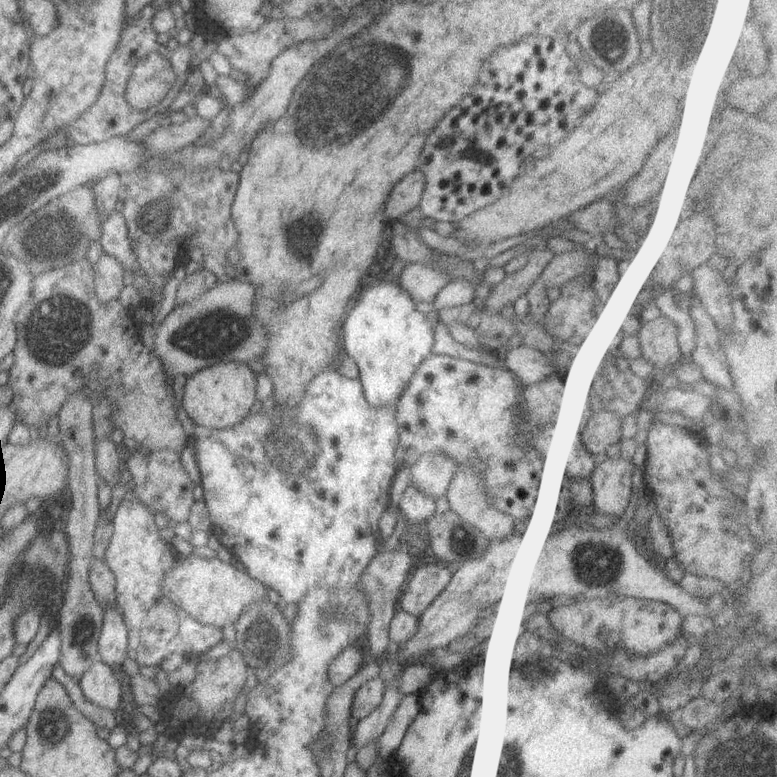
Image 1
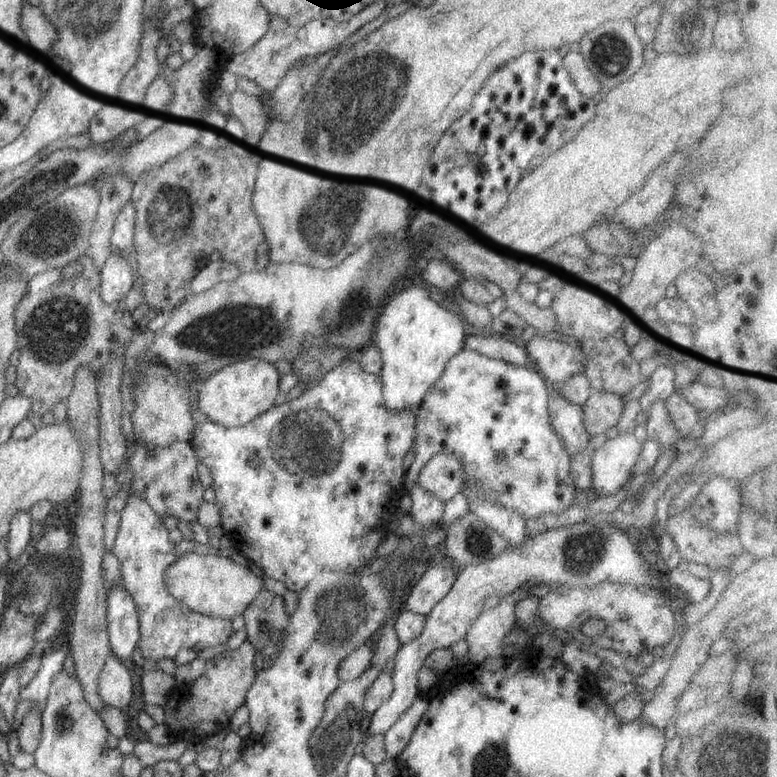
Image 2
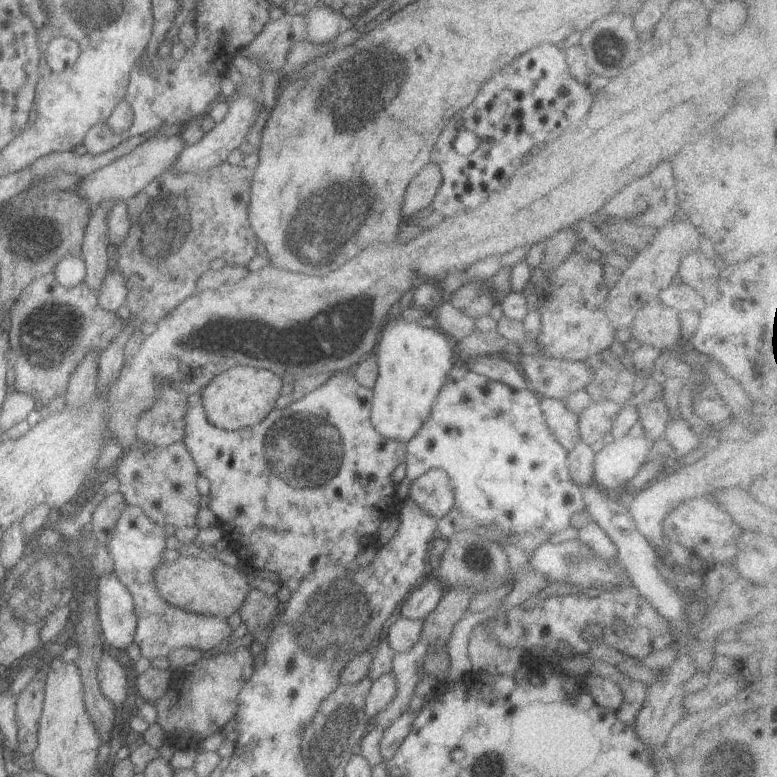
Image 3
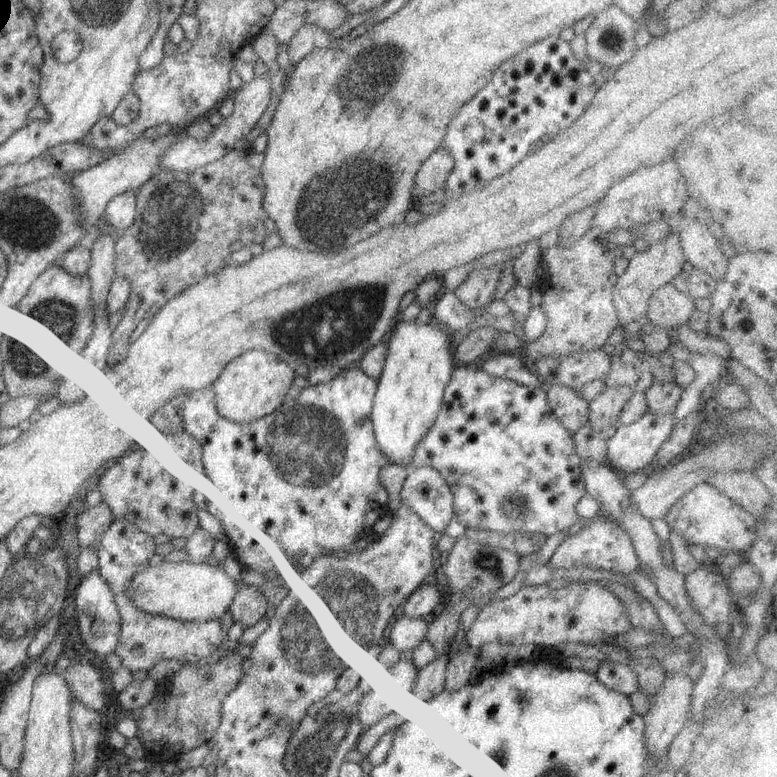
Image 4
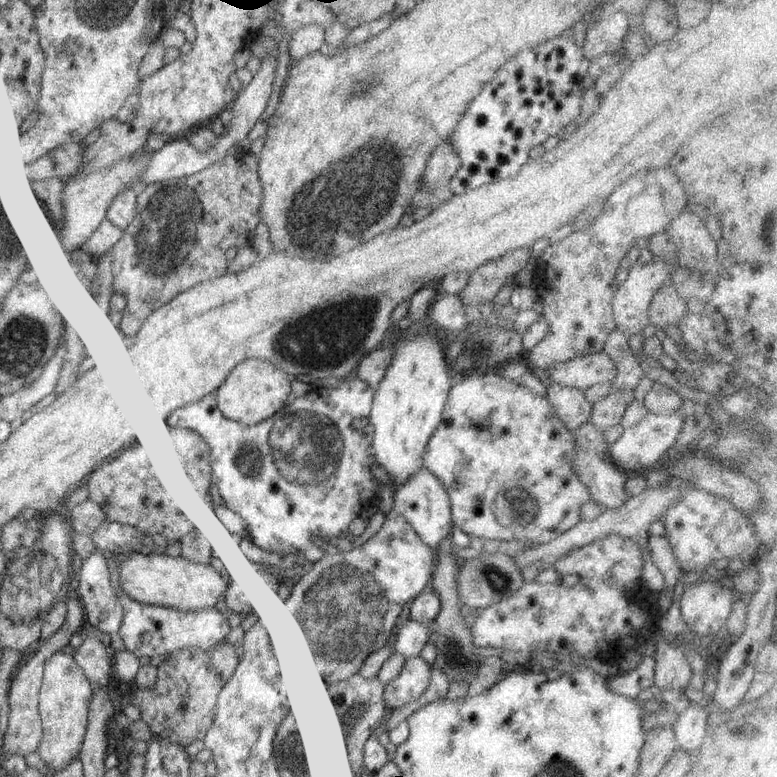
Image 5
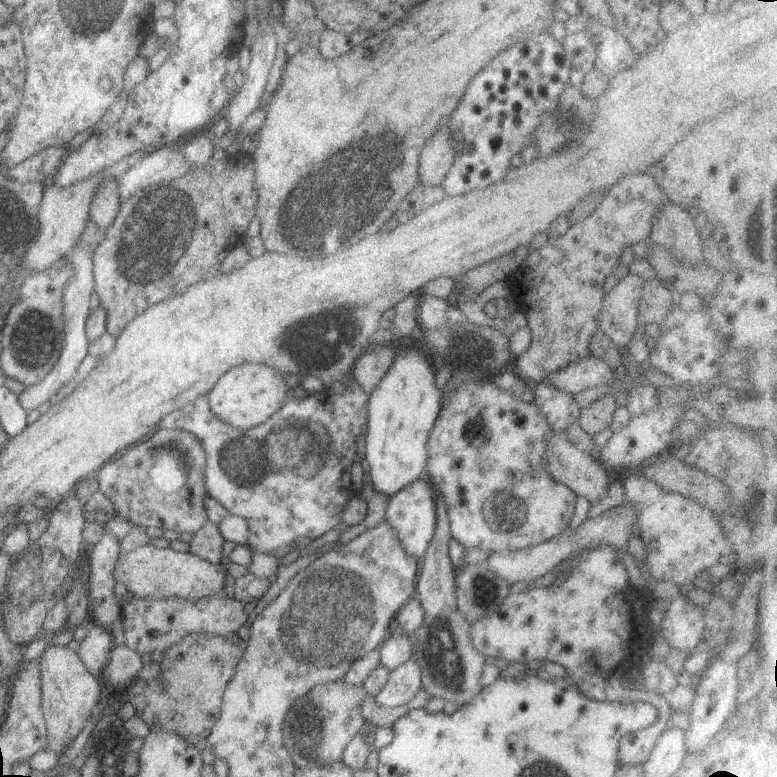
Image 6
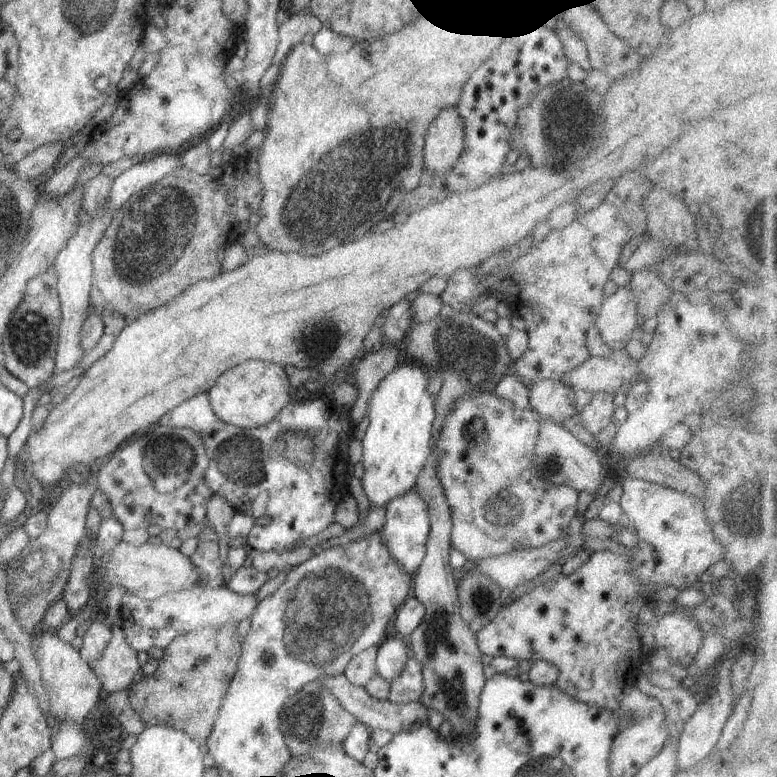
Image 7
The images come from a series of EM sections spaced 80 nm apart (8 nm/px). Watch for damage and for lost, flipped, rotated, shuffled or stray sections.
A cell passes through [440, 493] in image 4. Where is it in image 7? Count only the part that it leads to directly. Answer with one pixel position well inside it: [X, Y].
[407, 527]

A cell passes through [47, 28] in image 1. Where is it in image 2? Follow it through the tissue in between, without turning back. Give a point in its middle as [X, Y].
[43, 34]

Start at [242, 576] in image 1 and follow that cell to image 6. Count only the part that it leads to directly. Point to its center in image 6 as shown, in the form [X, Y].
[150, 573]

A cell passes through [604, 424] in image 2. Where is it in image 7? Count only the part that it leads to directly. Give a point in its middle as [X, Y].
[598, 414]

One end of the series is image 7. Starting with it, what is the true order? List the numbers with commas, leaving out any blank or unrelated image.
7, 6, 5, 4, 3, 2, 1

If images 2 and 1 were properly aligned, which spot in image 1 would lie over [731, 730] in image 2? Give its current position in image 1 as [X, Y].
[742, 738]

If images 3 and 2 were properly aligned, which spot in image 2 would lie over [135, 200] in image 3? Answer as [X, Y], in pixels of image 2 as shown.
[139, 191]

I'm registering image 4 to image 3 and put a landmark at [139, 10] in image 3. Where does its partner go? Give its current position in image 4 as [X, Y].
[145, 3]

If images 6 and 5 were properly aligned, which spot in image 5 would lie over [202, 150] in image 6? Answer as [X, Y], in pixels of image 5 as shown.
[210, 146]

